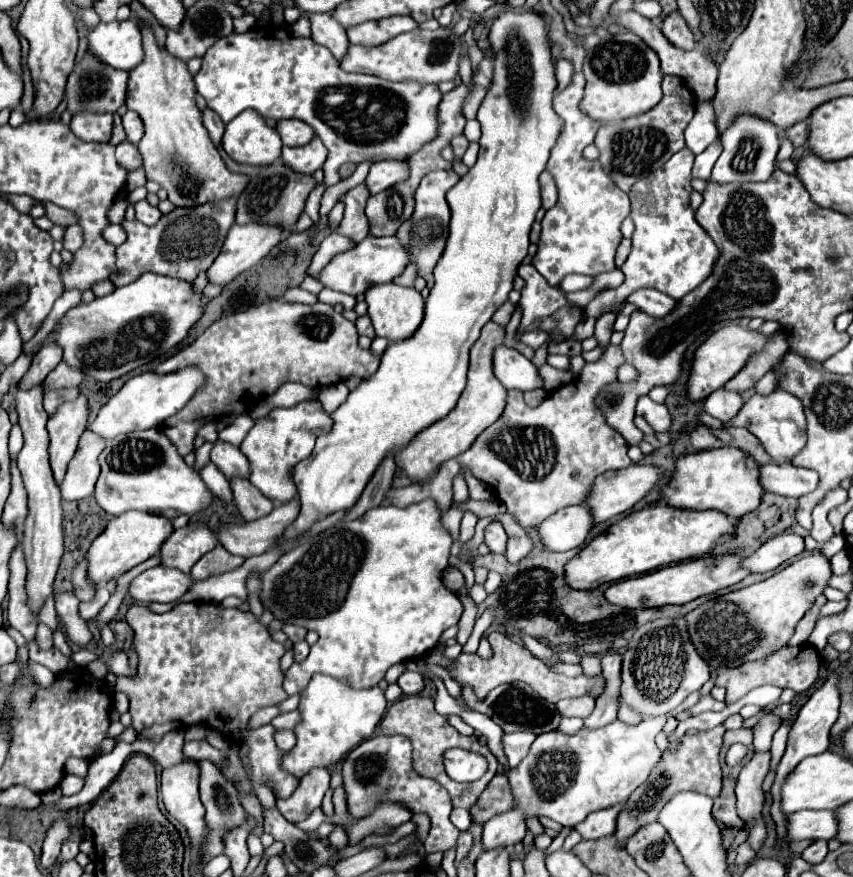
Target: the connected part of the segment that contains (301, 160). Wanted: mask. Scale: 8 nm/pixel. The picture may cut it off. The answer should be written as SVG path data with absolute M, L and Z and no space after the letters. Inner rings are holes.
M314 136L312 142L306 146L298 146L298 148L284 146L280 160L284 166L292 168L298 174L314 174L318 168L322 168L326 154L328 152L324 144L318 140L318 136Z

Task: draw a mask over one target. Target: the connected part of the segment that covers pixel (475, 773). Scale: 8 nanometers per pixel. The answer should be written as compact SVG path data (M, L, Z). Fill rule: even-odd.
M454 750L454 754L444 754L444 766L446 774L452 780L460 782L474 782L482 778L488 770L488 762L482 754L472 750Z

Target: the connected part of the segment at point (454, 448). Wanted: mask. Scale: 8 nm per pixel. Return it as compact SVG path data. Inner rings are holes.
M490 320L482 328L482 336L478 338L478 342L472 346L468 384L466 384L466 390L462 392L458 404L454 406L454 410L446 418L442 418L436 424L432 424L430 428L426 428L420 436L416 436L416 440L412 440L412 444L408 444L408 448L404 452L396 454L396 458L394 458L396 466L412 482L428 480L442 462L456 458L458 454L468 450L472 446L472 440L476 440L476 436L480 432L484 432L484 428L494 424L500 418L500 412L504 412L506 390L498 388L498 380L492 374L492 352L498 344L502 344L502 340L504 340L504 328Z

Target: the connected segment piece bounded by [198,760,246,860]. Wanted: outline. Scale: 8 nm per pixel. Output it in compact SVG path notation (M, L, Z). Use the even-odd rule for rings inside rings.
M200 760L200 800L206 808L206 822L212 830L204 858L222 854L222 834L236 824L246 824L246 812L240 806L234 786L208 760Z

